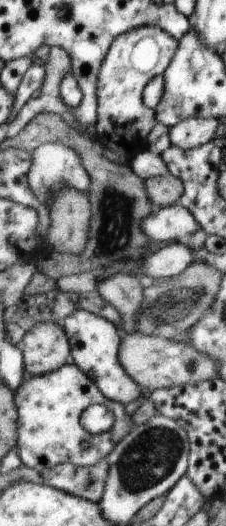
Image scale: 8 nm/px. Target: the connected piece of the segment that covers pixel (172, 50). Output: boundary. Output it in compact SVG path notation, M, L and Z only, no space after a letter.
M142 26L118 36L108 57L105 59L100 73L98 123L96 133L98 141L111 150L122 147L131 159L139 155L140 148L148 147L148 138L158 125L156 111L144 103L144 90L156 76L164 76L165 71L172 65L176 57L180 41L166 33L160 26Z

